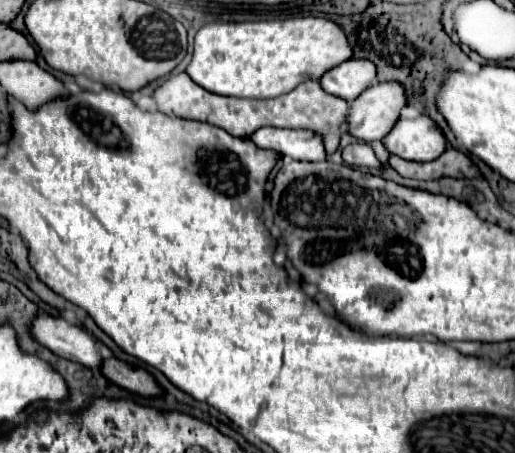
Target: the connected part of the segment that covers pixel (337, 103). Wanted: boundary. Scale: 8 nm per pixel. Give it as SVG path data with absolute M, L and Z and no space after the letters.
M178 73L178 75L170 75L170 79L166 79L164 85L160 85L154 91L154 101L156 101L158 109L166 115L204 121L204 123L222 127L230 135L242 137L242 139L250 137L260 127L316 131L322 137L324 149L328 155L332 155L338 149L340 137L342 137L342 127L344 127L344 121L348 115L348 103L336 95L324 93L324 89L320 87L318 81L304 81L286 95L260 101L260 99L236 99L236 97L214 95L214 93L202 89L200 85L196 85L186 73Z

